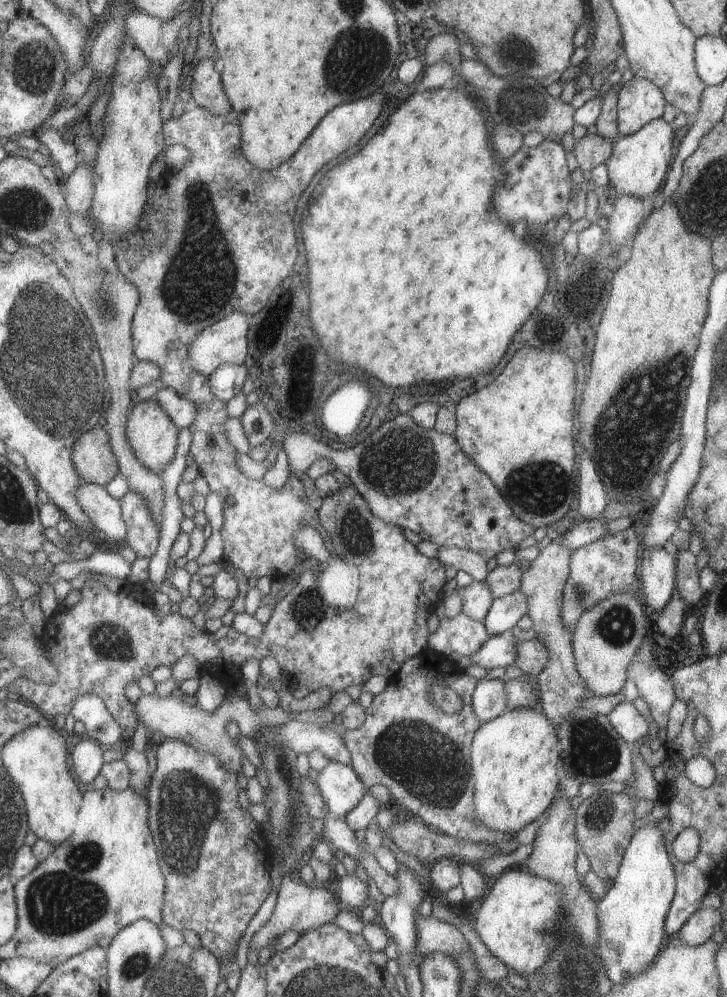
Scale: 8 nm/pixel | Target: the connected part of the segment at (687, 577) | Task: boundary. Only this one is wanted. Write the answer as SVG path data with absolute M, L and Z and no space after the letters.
M683 549L677 552L676 559L676 577L674 580L674 590L687 604L691 611L695 603L704 596L705 591L697 583L697 566L695 557L697 554L691 553L689 549Z

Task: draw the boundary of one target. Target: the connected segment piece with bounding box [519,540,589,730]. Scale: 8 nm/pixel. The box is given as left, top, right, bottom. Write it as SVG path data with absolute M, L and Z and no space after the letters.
M549 541L541 548L538 555L530 562L527 570L522 571L520 591L526 596L528 611L526 614L532 620L530 635L537 633L541 642L548 650L546 667L536 677L540 693L540 707L550 723L558 729L558 724L573 709L579 708L579 701L589 696L589 690L575 668L571 634L562 625L559 616L562 588L569 574L570 556L573 550L556 541Z

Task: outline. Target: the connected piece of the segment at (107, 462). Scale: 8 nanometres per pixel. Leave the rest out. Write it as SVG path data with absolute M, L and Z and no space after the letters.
M99 426L87 429L75 440L71 462L81 483L105 487L113 480L118 469L108 440L108 434Z

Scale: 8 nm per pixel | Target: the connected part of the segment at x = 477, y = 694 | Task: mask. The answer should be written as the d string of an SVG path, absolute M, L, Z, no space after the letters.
M504 678L479 679L471 695L471 706L477 720L487 722L506 711L506 690Z

